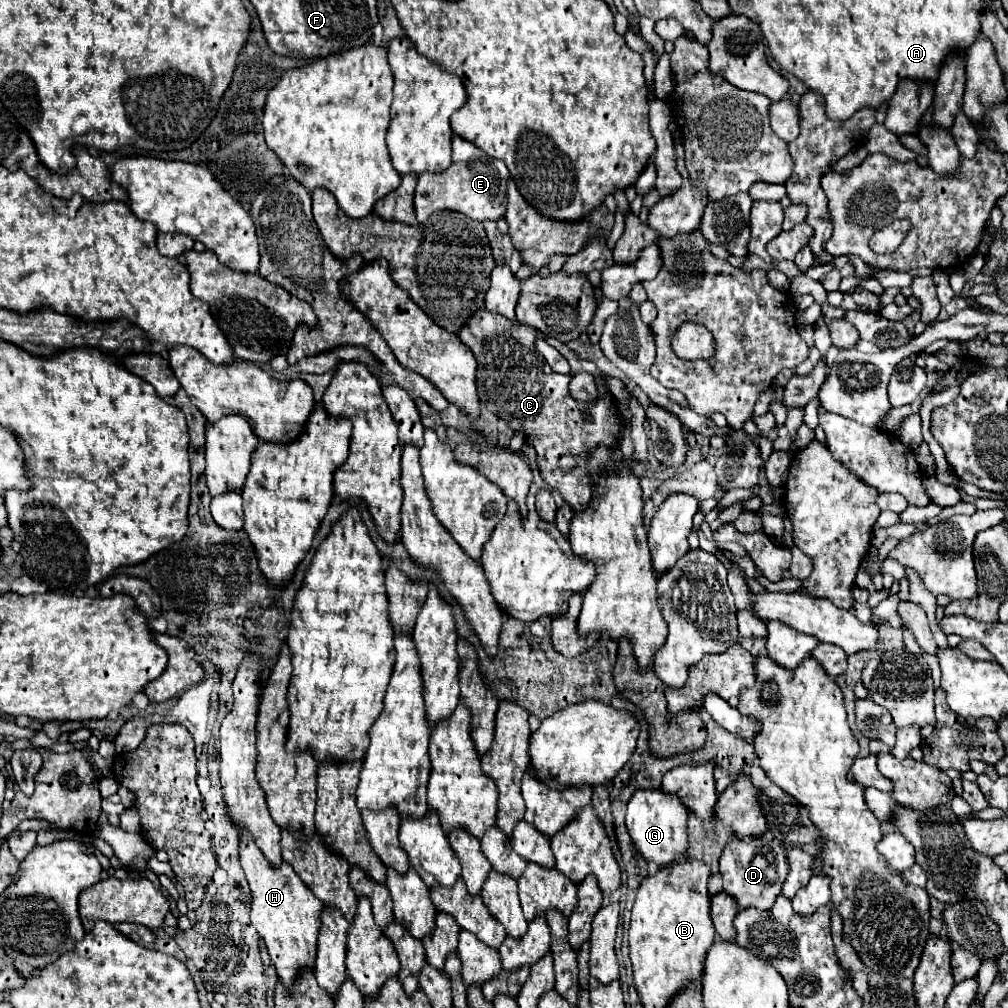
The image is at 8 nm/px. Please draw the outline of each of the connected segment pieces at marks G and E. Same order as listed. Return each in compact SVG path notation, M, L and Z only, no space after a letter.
M638 790L626 810L626 828L632 838L634 848L642 854L646 862L658 864L658 868L666 868L674 862L686 858L688 834L686 834L688 810L676 796L668 796L662 790Z
M454 136L450 168L444 174L420 174L418 176L418 186L414 194L416 218L420 224L424 224L430 214L438 210L450 210L450 212L460 212L478 222L498 220L506 212L508 178L510 178L510 172L504 162L490 158L488 154L478 150L478 146L462 140L460 136Z

